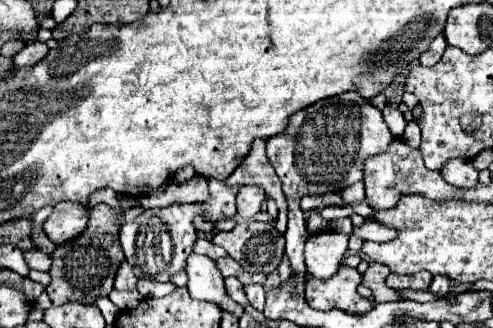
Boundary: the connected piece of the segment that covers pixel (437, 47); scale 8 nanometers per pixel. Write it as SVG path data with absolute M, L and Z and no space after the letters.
M438 34L438 36L430 42L428 50L420 54L420 64L422 64L422 66L434 66L434 64L442 58L444 50L446 50L446 40L444 40L444 34Z

